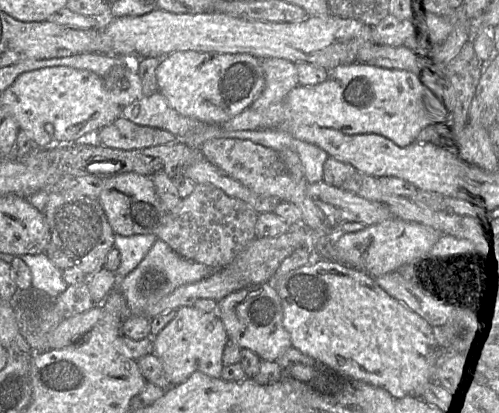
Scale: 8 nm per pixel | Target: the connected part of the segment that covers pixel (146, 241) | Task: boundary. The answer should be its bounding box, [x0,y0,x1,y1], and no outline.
[114,234,156,278]

